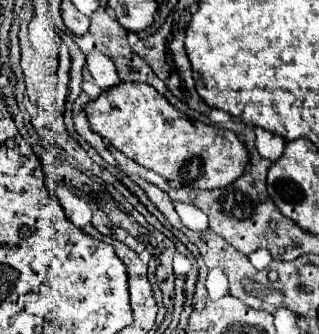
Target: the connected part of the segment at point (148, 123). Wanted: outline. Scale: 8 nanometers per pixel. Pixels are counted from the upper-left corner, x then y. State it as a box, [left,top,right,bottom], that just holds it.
[85,83,249,189]

